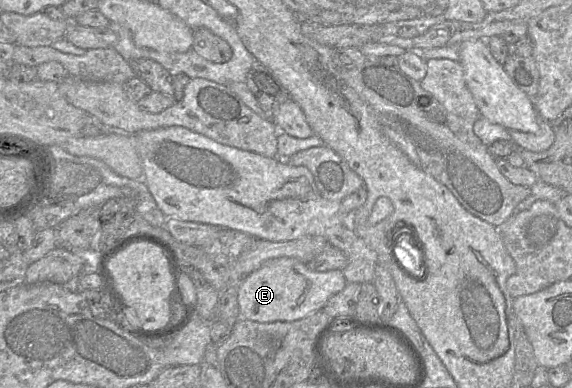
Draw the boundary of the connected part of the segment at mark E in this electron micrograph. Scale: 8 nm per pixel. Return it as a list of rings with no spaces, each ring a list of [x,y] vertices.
[[[295,258],[271,259],[236,283],[239,315],[260,323],[299,320],[322,310],[327,301],[342,291],[346,284],[342,270],[317,272]]]

